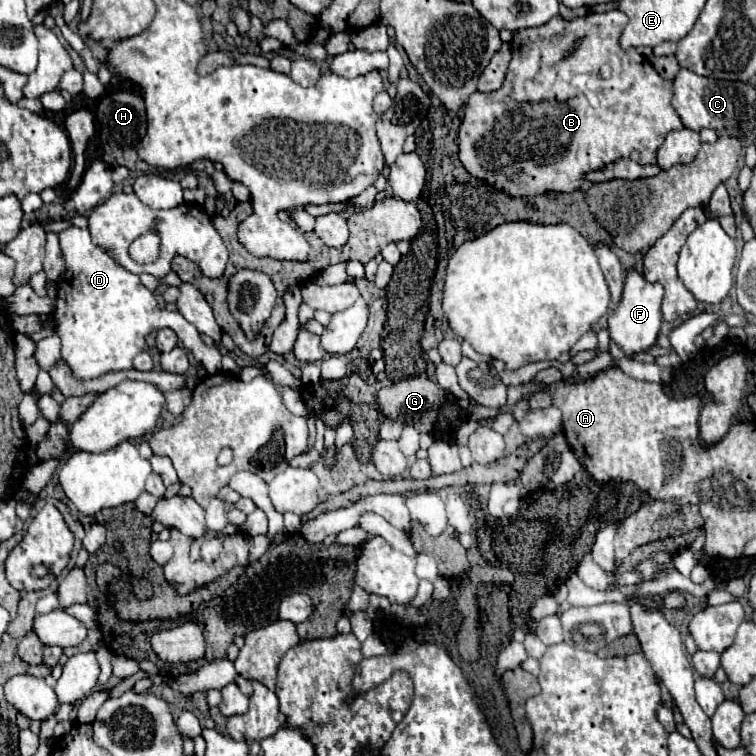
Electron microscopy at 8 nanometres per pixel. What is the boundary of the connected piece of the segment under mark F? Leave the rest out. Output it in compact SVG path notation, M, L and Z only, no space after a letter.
M628 270L626 280L624 280L624 290L622 298L616 306L616 310L608 316L608 332L610 338L624 350L626 356L632 356L636 352L646 352L654 342L660 332L660 322L662 322L662 312L660 312L660 302L662 302L664 288L658 282L648 282L642 272L638 270Z

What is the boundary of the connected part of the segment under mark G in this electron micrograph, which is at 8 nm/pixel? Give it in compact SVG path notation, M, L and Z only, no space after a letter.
M426 376L406 378L382 388L378 406L390 420L400 420L418 432L430 432L440 408L440 386Z

